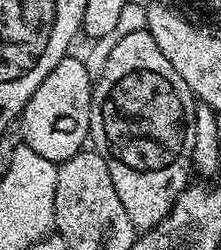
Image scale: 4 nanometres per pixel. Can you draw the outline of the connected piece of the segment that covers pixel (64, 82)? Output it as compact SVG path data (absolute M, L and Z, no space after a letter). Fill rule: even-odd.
M81 57L61 58L56 68L44 76L20 115L21 141L30 149L33 157L61 164L83 150L90 136L91 89L92 76L87 72Z

